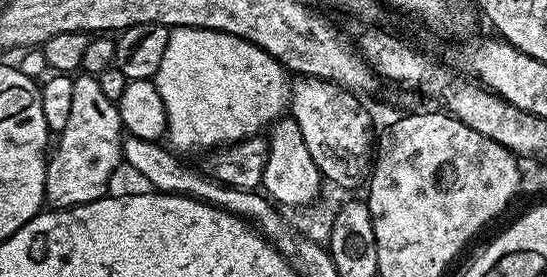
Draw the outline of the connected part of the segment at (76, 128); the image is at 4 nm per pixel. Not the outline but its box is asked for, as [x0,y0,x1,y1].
[45,74,123,209]

